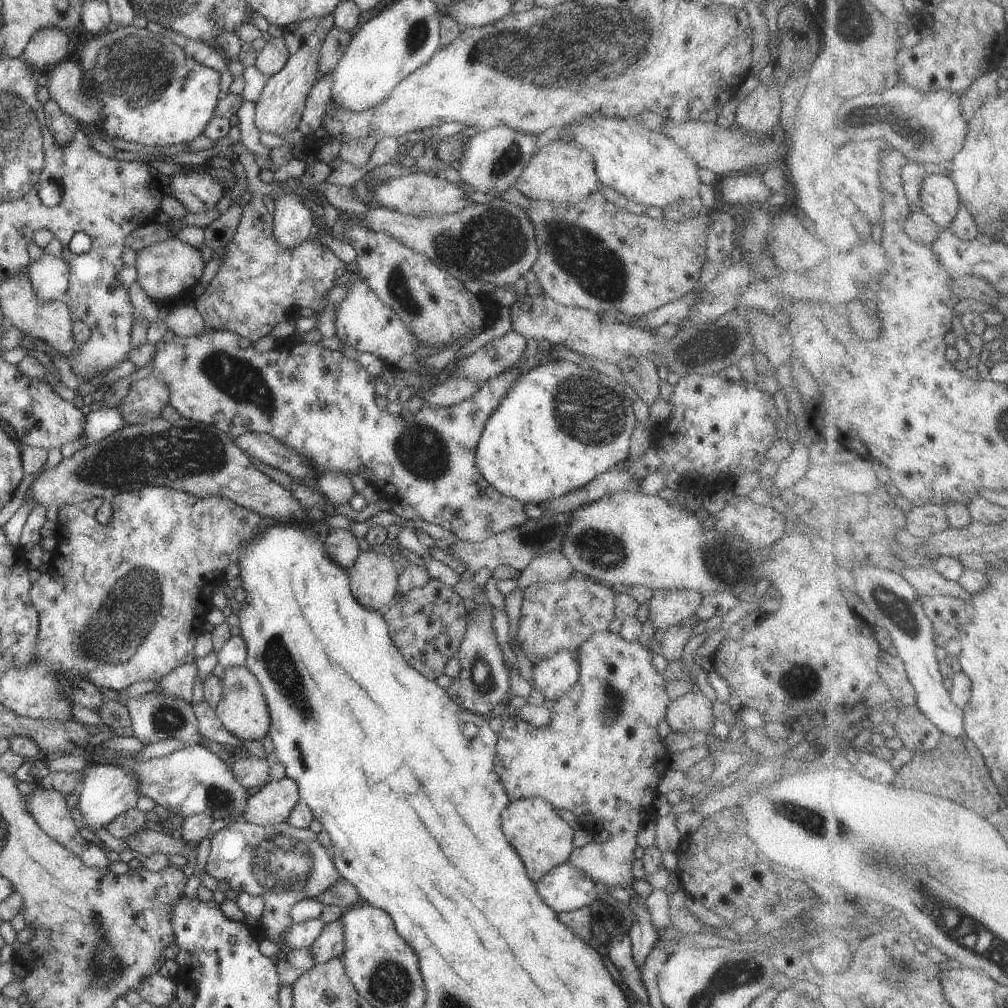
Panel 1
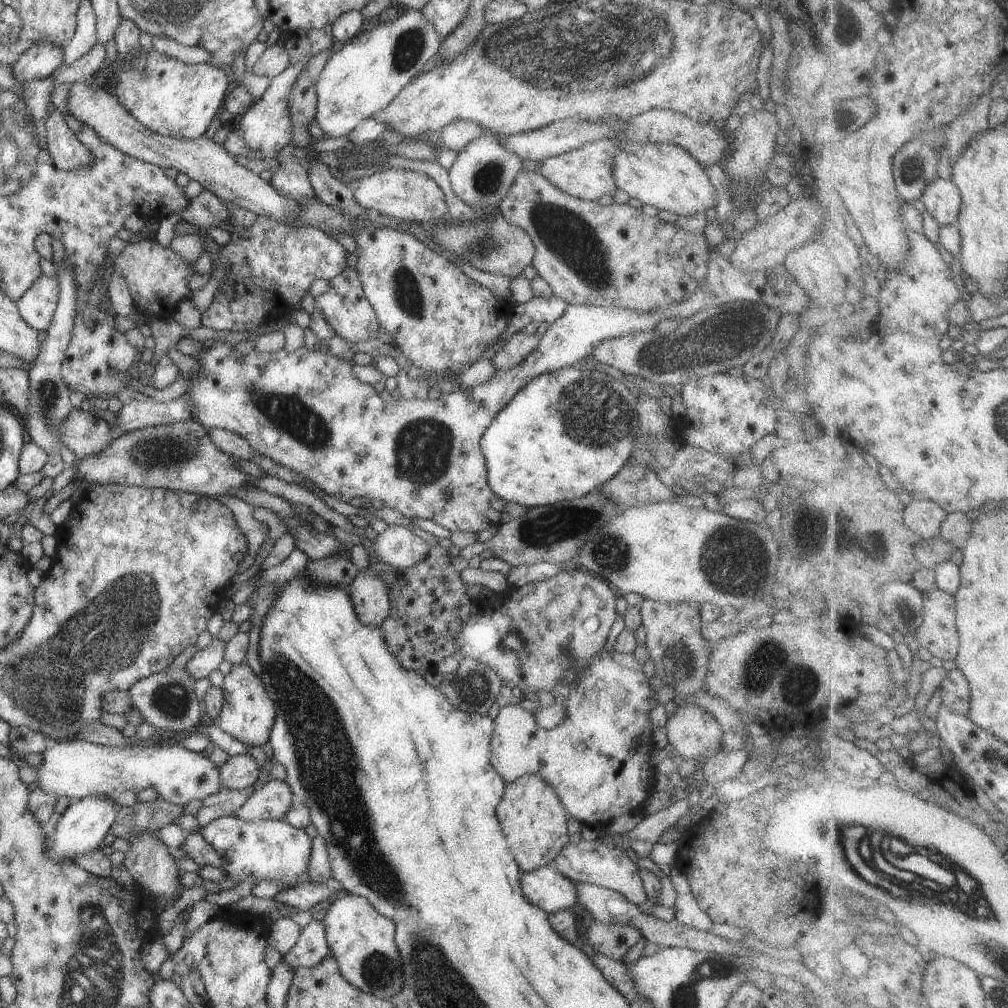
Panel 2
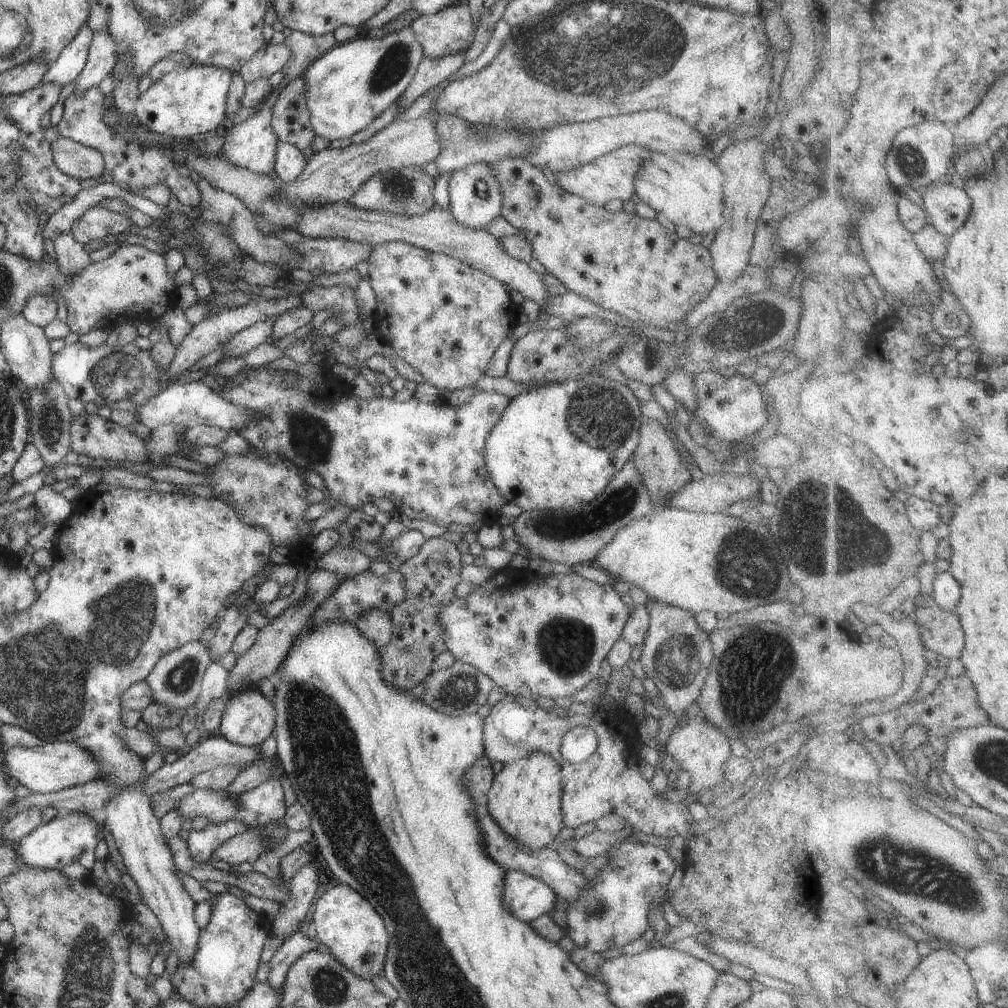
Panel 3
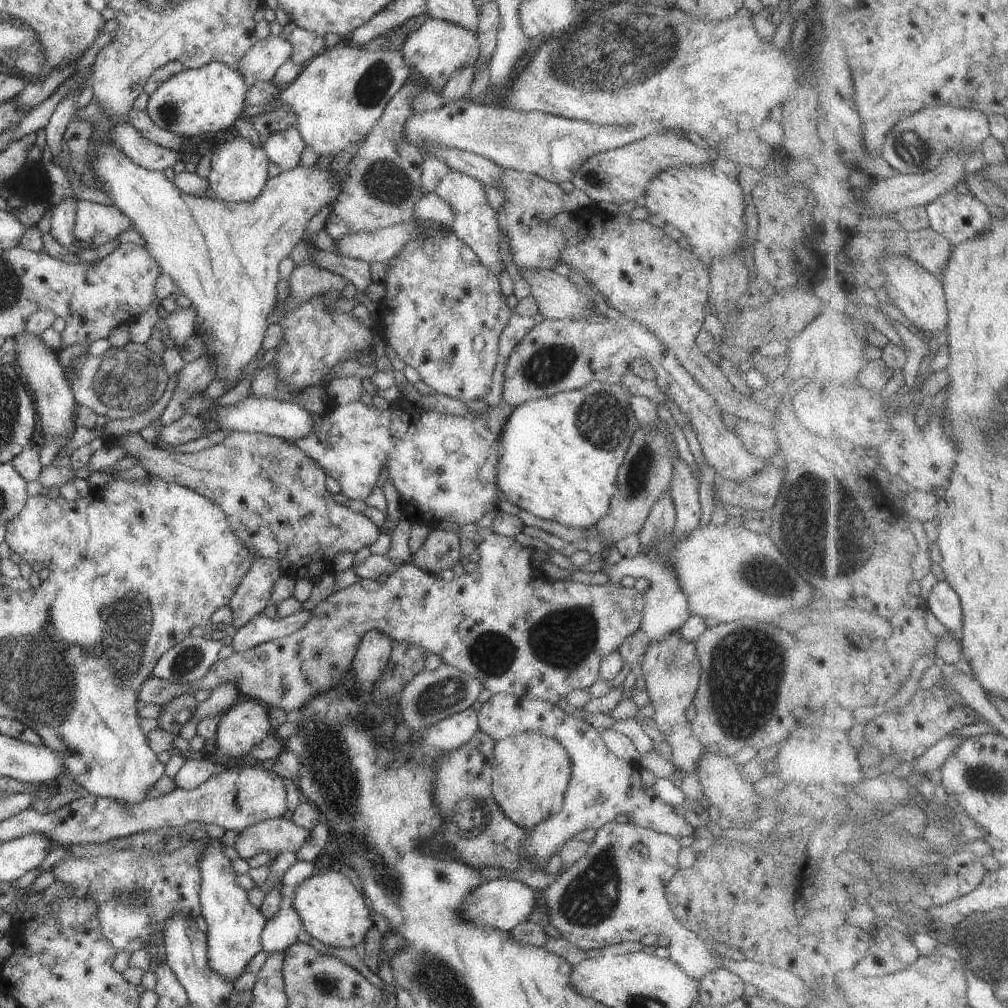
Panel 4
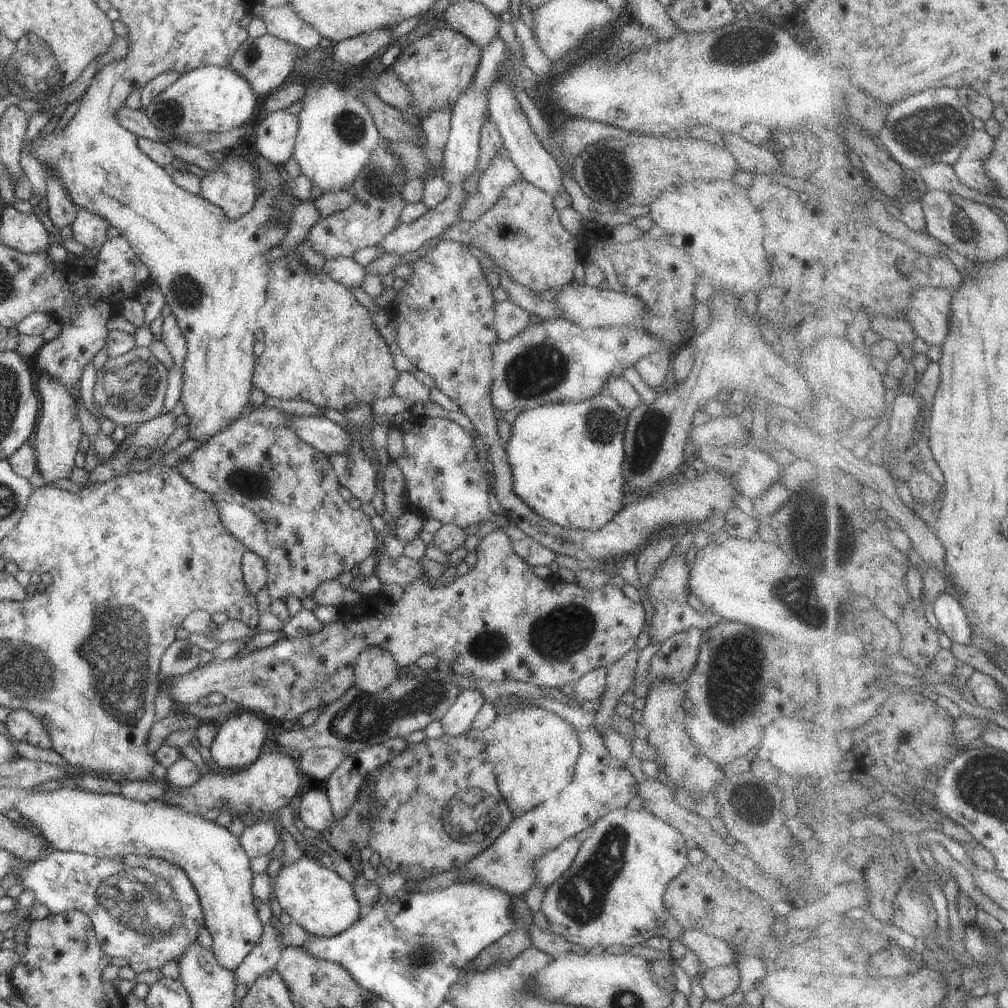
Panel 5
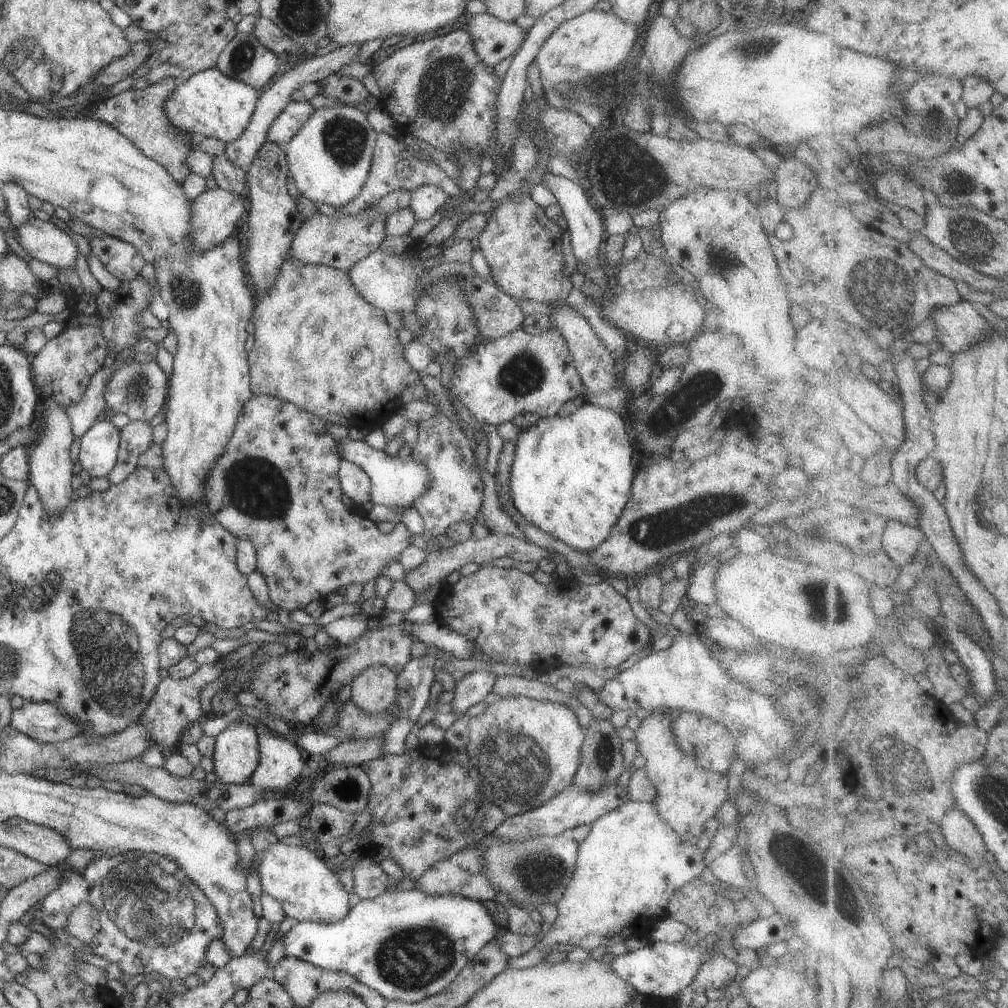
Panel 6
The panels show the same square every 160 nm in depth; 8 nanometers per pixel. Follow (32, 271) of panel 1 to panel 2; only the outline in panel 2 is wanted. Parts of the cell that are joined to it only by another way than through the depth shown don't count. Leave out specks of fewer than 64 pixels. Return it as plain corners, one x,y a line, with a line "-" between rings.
40,273
38,280
26,289
15,302
22,318
38,332
47,330
52,322
58,301
60,287
57,275

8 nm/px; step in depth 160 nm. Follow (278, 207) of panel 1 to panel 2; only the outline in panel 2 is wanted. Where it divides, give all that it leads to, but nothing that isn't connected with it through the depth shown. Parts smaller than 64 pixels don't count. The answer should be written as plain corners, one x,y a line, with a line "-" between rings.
292,142
282,147
278,159
281,166
276,173
273,173
271,184
276,192
280,193
280,196
293,201
316,198
307,168
292,156
295,147

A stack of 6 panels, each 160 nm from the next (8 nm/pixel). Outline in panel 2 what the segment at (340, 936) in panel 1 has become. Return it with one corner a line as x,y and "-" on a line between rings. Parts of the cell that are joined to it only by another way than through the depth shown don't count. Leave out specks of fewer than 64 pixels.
312,920
300,933
296,944
284,955
284,961
292,970
302,966
313,967
331,954
322,921

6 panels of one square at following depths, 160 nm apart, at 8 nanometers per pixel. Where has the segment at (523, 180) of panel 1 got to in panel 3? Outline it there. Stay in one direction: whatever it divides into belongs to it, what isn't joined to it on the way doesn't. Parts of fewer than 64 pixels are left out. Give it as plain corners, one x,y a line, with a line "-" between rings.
628,144
570,172
560,172
555,176
565,192
578,196
589,204
604,207
611,200
628,201
632,198
635,193
636,174
648,160
648,156
648,150
642,150
636,144

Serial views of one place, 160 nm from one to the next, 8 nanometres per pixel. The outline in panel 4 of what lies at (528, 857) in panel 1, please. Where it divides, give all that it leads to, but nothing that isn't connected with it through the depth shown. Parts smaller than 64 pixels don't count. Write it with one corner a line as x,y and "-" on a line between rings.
511,733
494,744
492,791
502,812
521,828
530,830
564,806
564,797
572,776
572,760
566,748
548,734

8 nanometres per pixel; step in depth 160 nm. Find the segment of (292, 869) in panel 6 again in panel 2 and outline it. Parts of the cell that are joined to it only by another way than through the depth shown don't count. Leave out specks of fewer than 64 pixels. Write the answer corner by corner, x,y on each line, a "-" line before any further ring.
340,893
331,899
331,905
322,921
326,927
326,938
329,944
331,955
338,963
342,976
356,988
366,994
390,1001
394,996
401,996
403,989
403,968
402,959
395,941
395,924
391,918
380,914
366,898

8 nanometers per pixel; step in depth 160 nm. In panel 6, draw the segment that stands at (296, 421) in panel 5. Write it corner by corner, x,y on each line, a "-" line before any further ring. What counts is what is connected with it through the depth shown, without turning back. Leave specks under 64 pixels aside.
348,436
337,444
337,450
341,459
356,463
370,477
373,504
408,508
412,506
414,499
424,494
425,488
430,486
429,468
421,461
415,461
411,454
402,460
399,456
393,457
384,450
370,447
366,441
355,441

